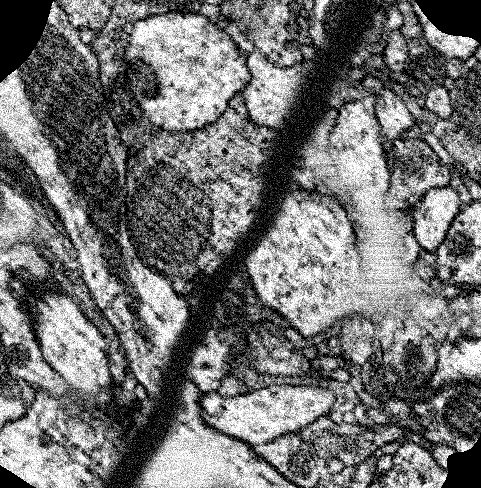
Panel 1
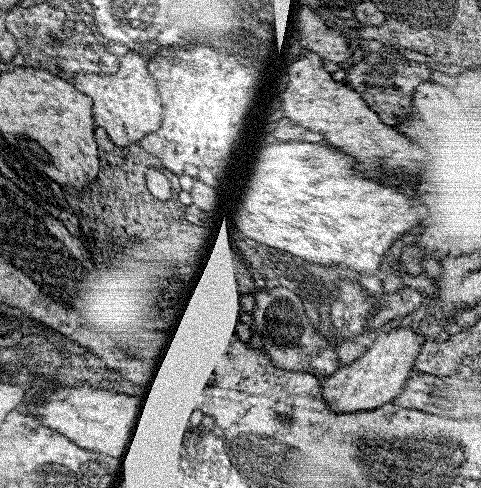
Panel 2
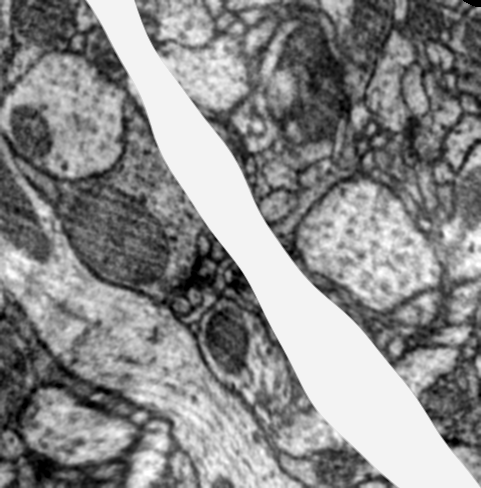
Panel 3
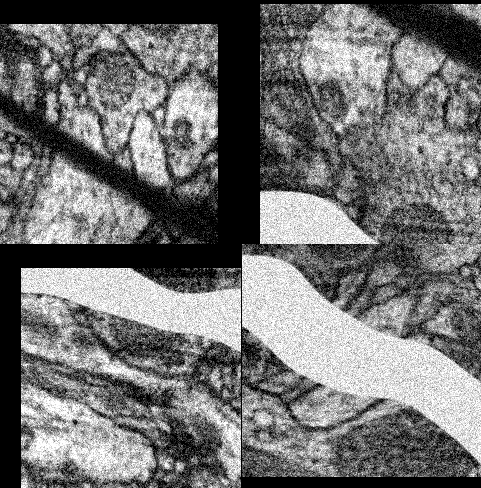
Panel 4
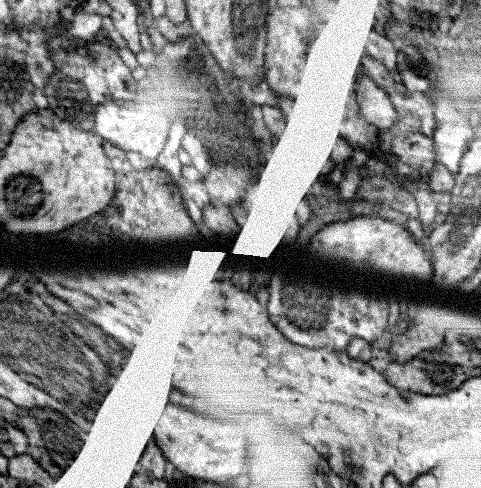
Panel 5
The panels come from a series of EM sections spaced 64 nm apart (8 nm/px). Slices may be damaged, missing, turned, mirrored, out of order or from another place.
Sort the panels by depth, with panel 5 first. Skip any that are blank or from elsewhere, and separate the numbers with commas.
5, 3, 1, 2, 4

